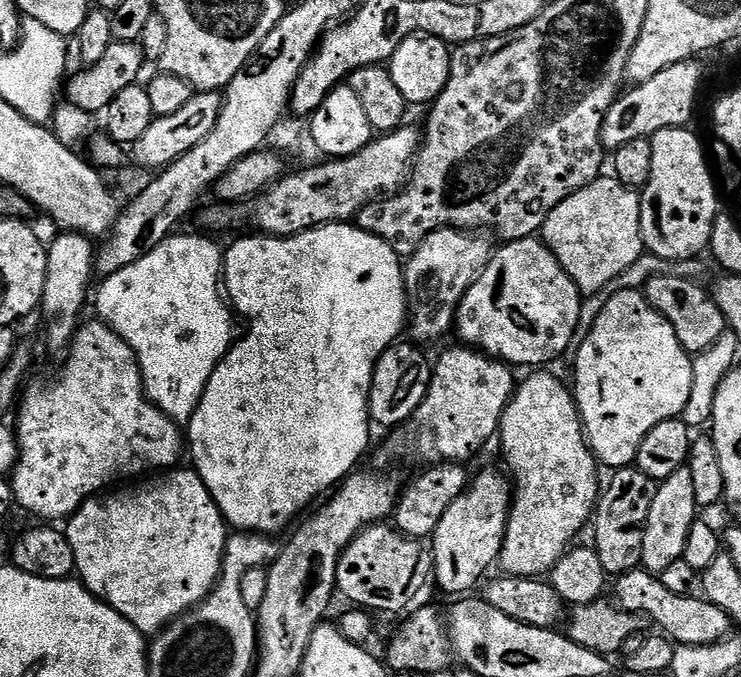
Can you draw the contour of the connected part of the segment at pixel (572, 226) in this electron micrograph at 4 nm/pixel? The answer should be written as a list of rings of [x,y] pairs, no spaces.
[[[598,178],[582,190],[570,194],[570,198],[558,202],[558,206],[550,210],[542,229],[544,243],[556,255],[562,270],[570,274],[582,294],[602,291],[611,280],[618,279],[627,268],[634,267],[640,255],[646,252],[640,229],[640,192],[627,188],[615,178],[604,179]]]

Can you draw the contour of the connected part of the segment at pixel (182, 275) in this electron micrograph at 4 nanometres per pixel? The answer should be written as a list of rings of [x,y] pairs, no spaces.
[[[173,234],[164,240],[158,246],[154,246],[154,250],[150,250],[142,258],[138,258],[138,262],[130,262],[130,266],[126,266],[122,270],[118,270],[114,274],[103,277],[99,282],[100,289],[95,289],[94,300],[96,296],[96,312],[101,321],[107,324],[109,328],[113,328],[122,339],[130,346],[130,350],[134,350],[134,354],[138,358],[138,366],[142,374],[142,382],[144,383],[144,392],[148,396],[148,400],[158,410],[162,410],[162,414],[166,414],[172,419],[177,426],[187,426],[192,421],[192,415],[198,410],[198,406],[202,402],[202,394],[206,390],[206,386],[210,382],[210,374],[214,374],[214,370],[220,364],[220,360],[225,356],[233,346],[237,339],[236,324],[232,321],[234,317],[233,309],[230,307],[229,301],[222,295],[222,248],[216,245],[214,241],[207,235],[204,236],[180,236],[181,234]]]

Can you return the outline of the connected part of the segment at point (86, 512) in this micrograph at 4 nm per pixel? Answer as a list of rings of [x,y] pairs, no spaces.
[[[180,466],[175,470],[165,471],[163,474],[144,482],[149,482],[149,484],[144,484],[141,488],[128,488],[125,492],[112,490],[107,494],[101,495],[99,498],[90,499],[73,516],[67,517],[66,520],[66,525],[68,524],[66,535],[70,542],[70,550],[74,550],[74,562],[76,563],[75,575],[78,577],[80,583],[92,595],[104,601],[104,603],[112,607],[118,614],[122,614],[122,618],[129,620],[136,629],[145,634],[159,632],[167,624],[171,624],[177,616],[188,611],[188,609],[194,607],[196,604],[201,604],[208,597],[208,593],[215,588],[216,579],[220,576],[220,563],[224,561],[224,543],[226,543],[230,535],[229,525],[226,523],[223,514],[220,513],[220,508],[214,502],[210,490],[202,482],[200,475],[191,467],[184,467]]]

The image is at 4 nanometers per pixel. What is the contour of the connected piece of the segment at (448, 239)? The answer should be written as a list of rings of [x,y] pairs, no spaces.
[[[439,228],[424,237],[407,257],[403,265],[404,295],[408,302],[406,324],[410,332],[412,328],[413,341],[436,340],[453,331],[460,299],[492,259],[494,244],[484,236],[487,235],[476,230]]]

